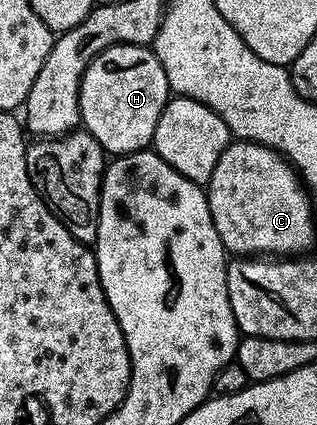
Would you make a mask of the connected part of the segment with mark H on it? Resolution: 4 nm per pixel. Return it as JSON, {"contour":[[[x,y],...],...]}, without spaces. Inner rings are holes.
{"contour":[[[119,43],[90,61],[80,82],[80,122],[109,156],[143,151],[153,142],[159,118],[170,98],[166,73],[151,46]]]}

